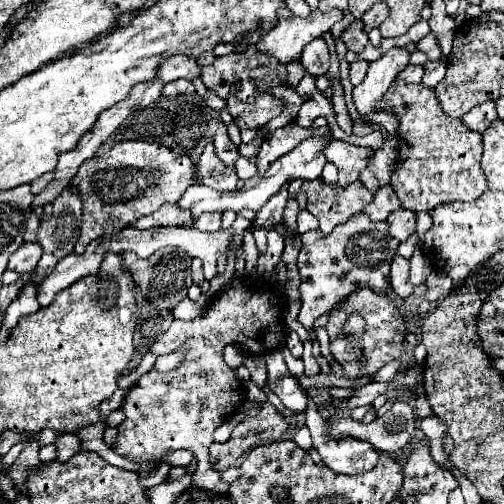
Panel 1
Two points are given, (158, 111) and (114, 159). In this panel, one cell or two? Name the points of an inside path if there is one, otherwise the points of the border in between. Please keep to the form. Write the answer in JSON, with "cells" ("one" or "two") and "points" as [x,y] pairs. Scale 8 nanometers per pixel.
{"cells":"two","points":[[111,147],[113,147],[117,142],[135,139],[161,143],[163,146],[166,146],[167,148],[171,148],[171,150],[173,150]]}

